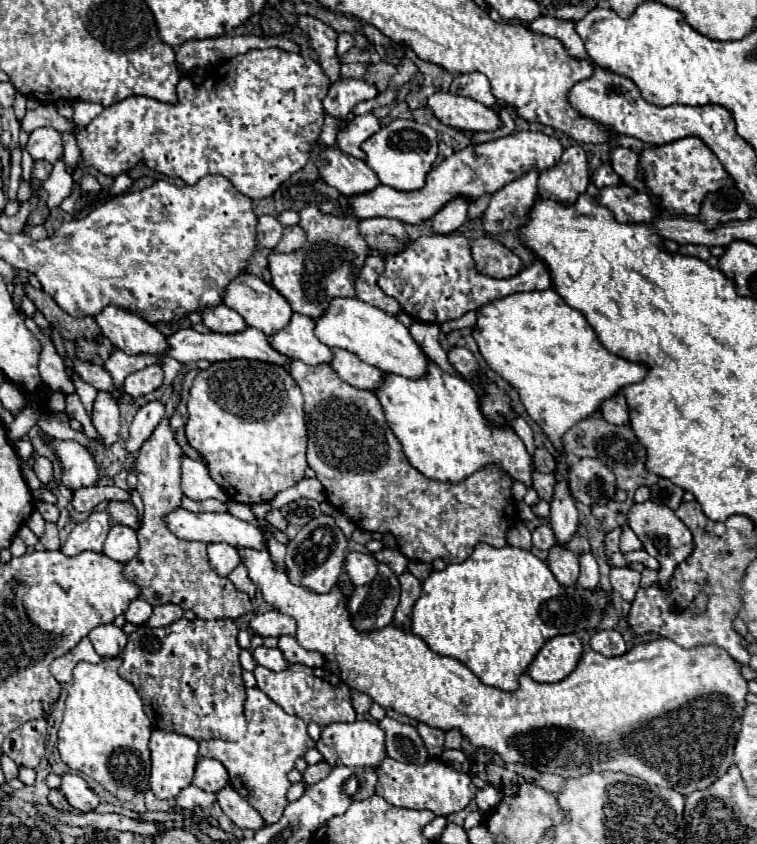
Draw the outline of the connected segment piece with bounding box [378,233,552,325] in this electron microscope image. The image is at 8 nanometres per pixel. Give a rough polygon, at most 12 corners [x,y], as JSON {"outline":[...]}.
{"outline":[[422,235],[384,257],[378,287],[442,325],[552,285],[542,261],[494,279],[464,235]]}

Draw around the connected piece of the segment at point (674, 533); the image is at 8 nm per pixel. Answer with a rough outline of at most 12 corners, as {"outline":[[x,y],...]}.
{"outline":[[634,503],[628,525],[660,563],[660,583],[692,553],[672,509]]}

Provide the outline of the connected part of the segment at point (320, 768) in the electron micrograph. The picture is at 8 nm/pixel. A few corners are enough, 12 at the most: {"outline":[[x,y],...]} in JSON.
{"outline":[[326,761],[308,765],[304,785],[318,783],[332,771]]}

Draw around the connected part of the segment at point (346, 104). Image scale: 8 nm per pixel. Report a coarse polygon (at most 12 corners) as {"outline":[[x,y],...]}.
{"outline":[[340,79],[324,97],[324,111],[340,121],[378,95],[364,79]]}

